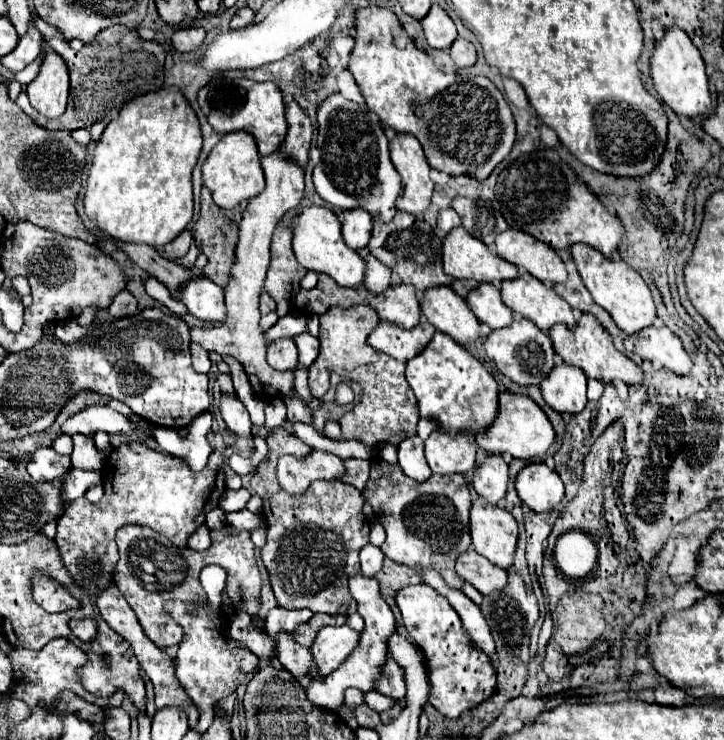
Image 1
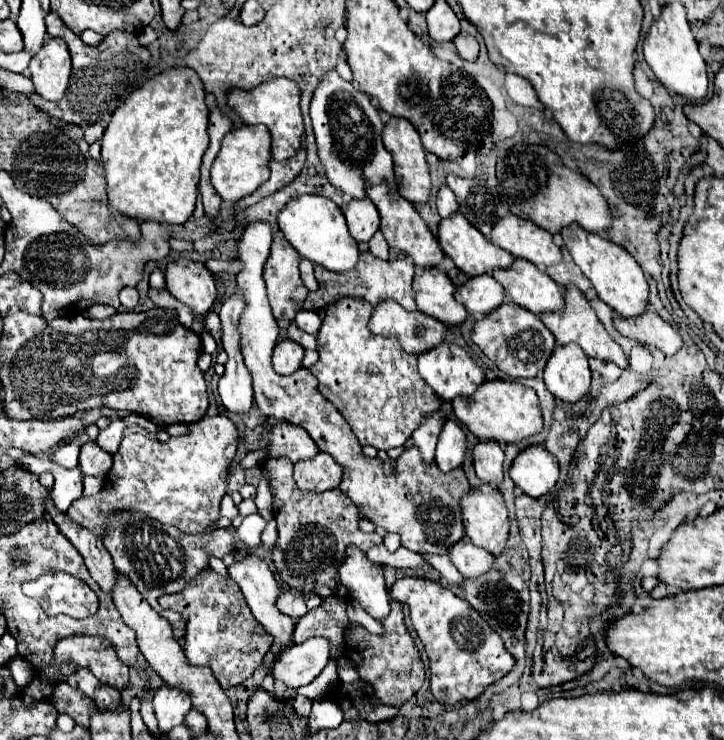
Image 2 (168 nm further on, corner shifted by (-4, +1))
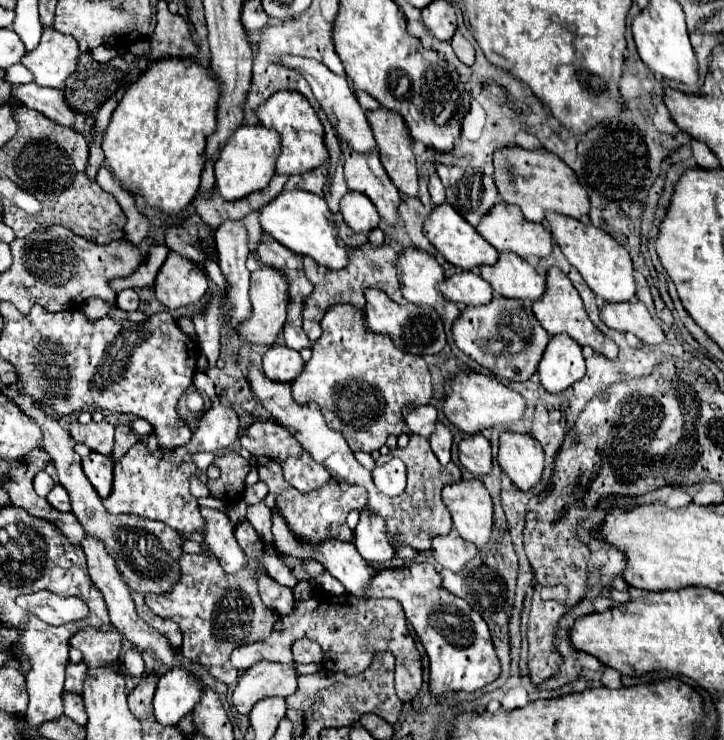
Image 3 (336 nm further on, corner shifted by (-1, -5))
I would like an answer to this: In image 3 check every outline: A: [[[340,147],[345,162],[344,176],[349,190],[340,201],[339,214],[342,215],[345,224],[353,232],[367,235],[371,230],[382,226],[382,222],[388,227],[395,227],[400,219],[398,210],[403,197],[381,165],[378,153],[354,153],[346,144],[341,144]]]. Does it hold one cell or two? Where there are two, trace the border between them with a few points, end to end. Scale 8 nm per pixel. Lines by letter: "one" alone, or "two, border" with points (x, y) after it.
A: two, border (349, 191), (362, 193), (375, 207), (381, 222)

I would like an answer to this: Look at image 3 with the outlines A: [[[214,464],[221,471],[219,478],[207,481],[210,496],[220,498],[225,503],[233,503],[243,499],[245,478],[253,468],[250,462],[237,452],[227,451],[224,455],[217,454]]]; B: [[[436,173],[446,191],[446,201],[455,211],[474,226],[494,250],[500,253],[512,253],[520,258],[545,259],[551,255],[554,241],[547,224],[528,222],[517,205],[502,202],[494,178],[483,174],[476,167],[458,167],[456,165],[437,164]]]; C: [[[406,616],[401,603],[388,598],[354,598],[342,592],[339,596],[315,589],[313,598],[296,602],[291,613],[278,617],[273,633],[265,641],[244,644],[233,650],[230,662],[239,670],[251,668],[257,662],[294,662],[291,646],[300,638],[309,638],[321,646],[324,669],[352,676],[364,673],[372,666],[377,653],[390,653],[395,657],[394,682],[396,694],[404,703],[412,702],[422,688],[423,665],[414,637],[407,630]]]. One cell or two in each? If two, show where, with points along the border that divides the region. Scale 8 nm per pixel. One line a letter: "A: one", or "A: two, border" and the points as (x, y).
A: one
B: two, border (501, 202), (499, 201), (475, 227)
C: one

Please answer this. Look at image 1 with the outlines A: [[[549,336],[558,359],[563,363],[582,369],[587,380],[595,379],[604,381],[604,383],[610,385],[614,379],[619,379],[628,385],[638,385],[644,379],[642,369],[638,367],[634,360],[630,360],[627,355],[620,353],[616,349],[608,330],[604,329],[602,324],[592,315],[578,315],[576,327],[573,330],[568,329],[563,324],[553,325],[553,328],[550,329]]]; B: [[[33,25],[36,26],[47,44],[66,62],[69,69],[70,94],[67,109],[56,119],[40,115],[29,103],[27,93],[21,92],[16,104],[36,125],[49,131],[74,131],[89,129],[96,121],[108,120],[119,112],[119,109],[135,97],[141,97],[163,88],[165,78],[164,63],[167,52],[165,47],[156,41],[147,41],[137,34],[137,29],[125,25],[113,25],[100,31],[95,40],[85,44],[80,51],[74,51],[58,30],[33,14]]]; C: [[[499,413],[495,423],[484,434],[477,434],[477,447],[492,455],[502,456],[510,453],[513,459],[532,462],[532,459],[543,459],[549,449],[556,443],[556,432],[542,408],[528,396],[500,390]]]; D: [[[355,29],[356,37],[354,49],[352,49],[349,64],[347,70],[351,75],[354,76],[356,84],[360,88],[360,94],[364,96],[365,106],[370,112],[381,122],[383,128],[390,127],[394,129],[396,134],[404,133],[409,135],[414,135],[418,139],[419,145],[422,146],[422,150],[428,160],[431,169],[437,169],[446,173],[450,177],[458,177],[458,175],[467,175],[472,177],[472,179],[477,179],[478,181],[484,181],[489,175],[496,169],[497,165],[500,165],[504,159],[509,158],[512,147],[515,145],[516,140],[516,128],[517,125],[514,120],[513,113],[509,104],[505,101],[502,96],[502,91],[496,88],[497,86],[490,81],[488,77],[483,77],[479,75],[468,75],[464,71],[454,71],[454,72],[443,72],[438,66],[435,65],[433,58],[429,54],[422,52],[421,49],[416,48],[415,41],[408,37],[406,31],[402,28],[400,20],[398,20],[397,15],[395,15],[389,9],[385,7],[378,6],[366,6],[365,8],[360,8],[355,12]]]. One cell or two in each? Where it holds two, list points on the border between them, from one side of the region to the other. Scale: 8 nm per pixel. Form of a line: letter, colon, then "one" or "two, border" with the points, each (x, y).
A: one
B: one
C: one
D: one

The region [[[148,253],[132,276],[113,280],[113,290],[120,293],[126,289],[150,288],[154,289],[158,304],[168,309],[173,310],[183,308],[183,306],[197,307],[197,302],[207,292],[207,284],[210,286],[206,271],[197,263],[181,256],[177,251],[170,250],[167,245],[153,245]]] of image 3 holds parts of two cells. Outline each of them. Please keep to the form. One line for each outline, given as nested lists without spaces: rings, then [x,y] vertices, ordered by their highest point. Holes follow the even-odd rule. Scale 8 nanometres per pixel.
[[[153,245],[149,254],[144,258],[139,268],[133,272],[132,276],[124,279],[114,279],[112,282],[113,290],[120,293],[126,289],[150,288],[154,289],[155,278],[161,271],[163,262],[169,255],[170,248],[167,245]]]
[[[169,251],[155,278],[154,294],[158,304],[168,309],[197,307],[210,286],[206,271],[177,251]]]

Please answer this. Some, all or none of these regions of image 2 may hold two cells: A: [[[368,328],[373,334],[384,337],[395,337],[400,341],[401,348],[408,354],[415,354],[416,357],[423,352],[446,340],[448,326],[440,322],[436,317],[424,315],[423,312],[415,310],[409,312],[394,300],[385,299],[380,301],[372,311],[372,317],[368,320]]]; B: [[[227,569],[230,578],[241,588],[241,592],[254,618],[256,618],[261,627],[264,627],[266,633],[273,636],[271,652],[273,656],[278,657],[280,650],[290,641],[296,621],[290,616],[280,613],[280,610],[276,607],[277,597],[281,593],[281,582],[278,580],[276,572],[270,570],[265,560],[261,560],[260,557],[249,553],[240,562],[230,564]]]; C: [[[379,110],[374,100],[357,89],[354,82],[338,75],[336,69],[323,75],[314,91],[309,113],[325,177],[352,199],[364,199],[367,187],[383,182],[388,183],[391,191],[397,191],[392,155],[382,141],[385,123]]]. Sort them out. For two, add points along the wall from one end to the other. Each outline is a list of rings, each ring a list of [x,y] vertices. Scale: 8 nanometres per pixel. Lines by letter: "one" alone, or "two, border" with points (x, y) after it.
A: one
B: one
C: one

